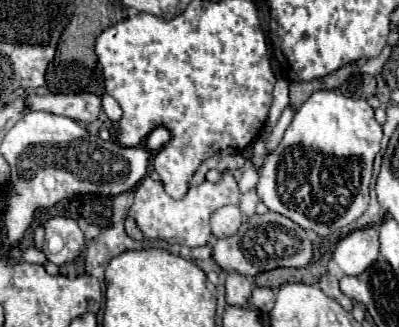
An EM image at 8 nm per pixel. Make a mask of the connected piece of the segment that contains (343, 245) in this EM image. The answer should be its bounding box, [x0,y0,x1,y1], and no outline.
[334,228,380,276]

